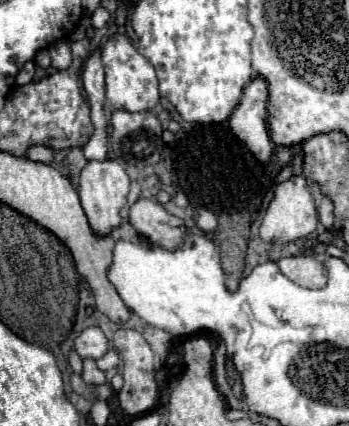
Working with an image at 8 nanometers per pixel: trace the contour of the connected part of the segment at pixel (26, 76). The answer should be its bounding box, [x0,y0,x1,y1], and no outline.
[16,62,34,86]

